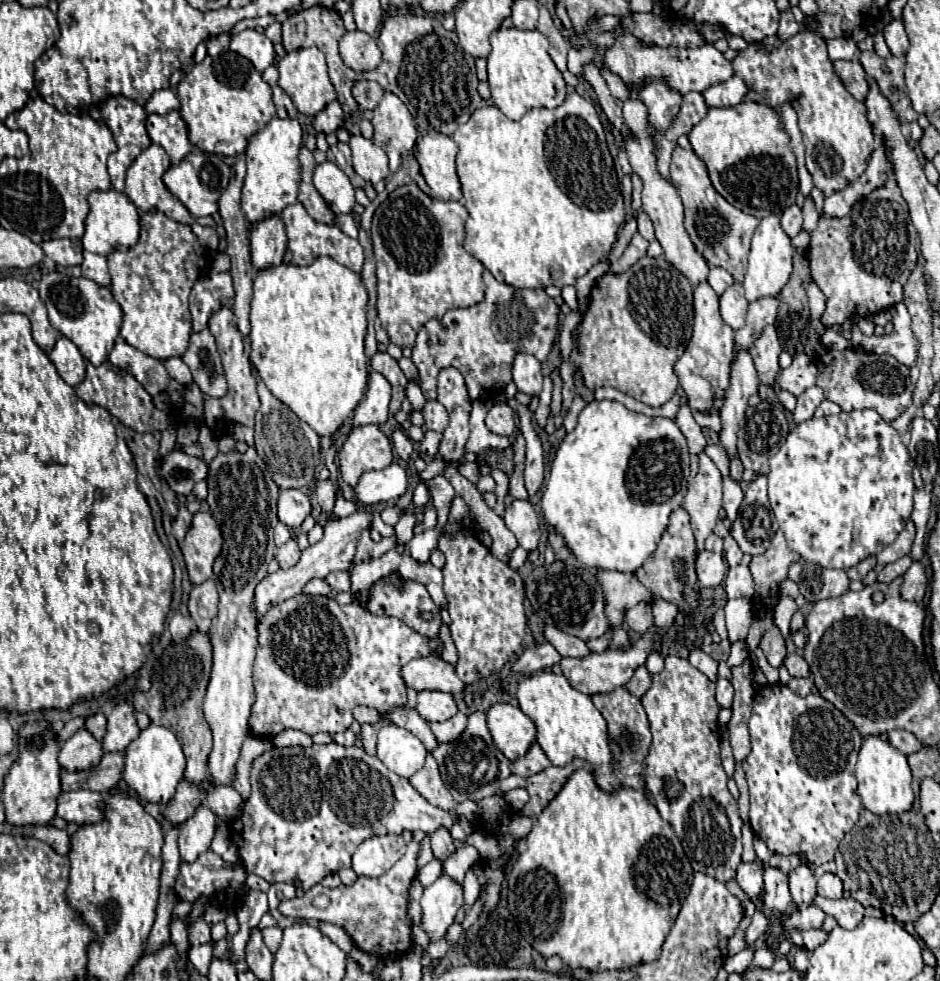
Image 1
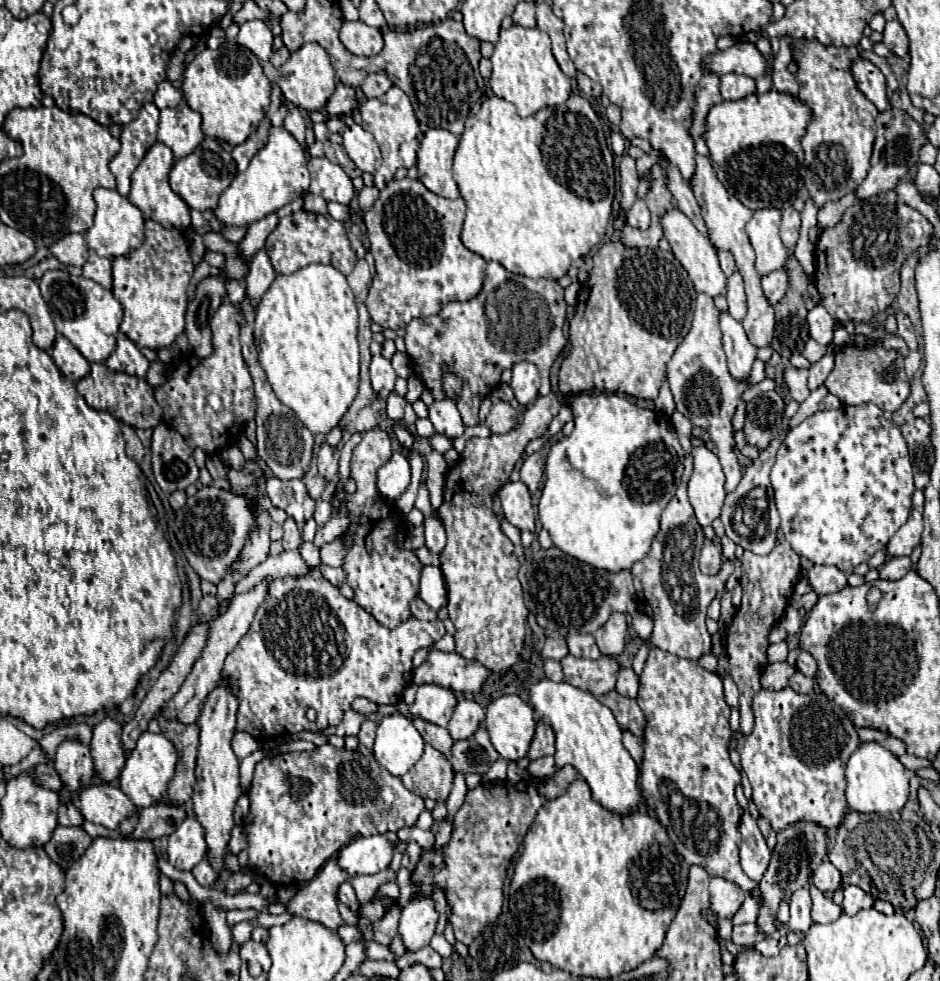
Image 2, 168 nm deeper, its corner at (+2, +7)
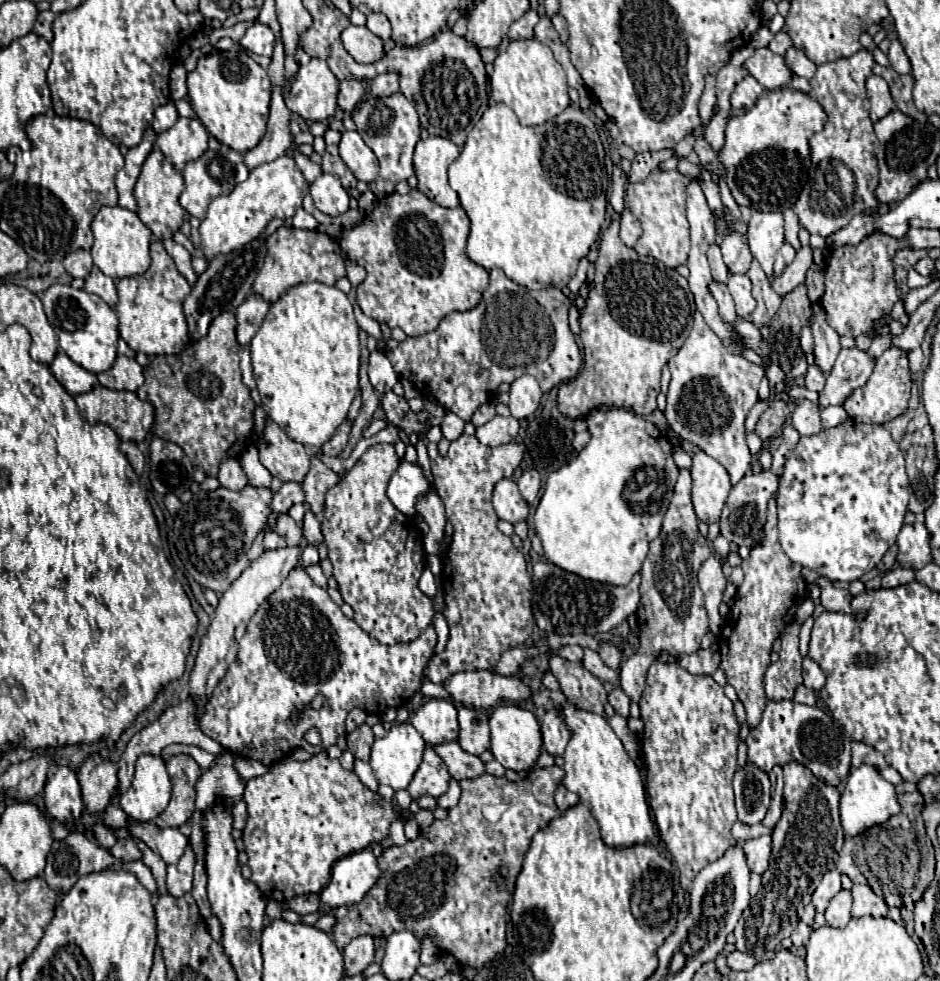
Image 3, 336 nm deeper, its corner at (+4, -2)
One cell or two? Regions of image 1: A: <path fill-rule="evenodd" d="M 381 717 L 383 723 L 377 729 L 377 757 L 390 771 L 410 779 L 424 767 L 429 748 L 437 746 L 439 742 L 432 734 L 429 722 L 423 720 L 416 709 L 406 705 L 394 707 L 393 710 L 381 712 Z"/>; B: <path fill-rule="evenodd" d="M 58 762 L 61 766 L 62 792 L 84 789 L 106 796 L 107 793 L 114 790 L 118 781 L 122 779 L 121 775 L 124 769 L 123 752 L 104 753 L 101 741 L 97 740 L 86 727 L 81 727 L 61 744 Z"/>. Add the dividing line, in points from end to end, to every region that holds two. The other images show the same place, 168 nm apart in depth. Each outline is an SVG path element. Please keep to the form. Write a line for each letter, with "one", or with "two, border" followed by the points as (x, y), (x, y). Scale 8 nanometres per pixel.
A: two, border (383, 723), (395, 723), (411, 731), (428, 749)
B: two, border (104, 753), (98, 763), (88, 769), (71, 771), (64, 768), (61, 769)

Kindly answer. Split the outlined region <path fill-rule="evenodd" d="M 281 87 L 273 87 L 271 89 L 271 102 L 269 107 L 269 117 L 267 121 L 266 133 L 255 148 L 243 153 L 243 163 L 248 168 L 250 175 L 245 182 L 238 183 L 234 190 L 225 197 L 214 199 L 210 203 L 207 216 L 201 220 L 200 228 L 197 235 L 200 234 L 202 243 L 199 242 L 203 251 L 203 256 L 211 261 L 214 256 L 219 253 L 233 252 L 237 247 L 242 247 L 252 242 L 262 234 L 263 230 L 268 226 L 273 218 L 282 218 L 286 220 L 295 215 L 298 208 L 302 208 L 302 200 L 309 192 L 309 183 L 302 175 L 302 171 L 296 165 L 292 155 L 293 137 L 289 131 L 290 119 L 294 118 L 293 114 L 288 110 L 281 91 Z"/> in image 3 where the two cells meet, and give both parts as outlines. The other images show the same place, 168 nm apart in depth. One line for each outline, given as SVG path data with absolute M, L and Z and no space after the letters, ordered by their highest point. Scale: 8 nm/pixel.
M281 87L271 89L269 117L262 140L255 148L243 153L243 163L248 171L274 161L283 153L292 152L294 144L289 123L294 116L284 102L281 89Z
M292 152L283 153L249 172L248 179L238 183L230 194L214 199L206 218L201 220L197 235L202 238L202 243L199 242L202 254L209 261L219 253L233 252L258 239L273 218L292 218L298 208L302 208L302 200L309 192L309 183L296 165Z

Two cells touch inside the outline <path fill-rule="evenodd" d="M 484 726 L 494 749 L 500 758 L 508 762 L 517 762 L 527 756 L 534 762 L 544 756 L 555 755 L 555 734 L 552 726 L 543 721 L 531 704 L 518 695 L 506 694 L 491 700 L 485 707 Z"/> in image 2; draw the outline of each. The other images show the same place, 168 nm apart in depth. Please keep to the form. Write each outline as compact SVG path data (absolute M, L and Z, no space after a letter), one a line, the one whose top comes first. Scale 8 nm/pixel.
M506 694L491 700L485 707L484 726L490 736L492 746L499 753L500 758L508 762L517 762L527 757L536 730L536 712L529 702L514 694Z
M536 715L536 720L535 734L527 754L532 762L544 756L555 755L555 734L552 726L543 721L540 715Z

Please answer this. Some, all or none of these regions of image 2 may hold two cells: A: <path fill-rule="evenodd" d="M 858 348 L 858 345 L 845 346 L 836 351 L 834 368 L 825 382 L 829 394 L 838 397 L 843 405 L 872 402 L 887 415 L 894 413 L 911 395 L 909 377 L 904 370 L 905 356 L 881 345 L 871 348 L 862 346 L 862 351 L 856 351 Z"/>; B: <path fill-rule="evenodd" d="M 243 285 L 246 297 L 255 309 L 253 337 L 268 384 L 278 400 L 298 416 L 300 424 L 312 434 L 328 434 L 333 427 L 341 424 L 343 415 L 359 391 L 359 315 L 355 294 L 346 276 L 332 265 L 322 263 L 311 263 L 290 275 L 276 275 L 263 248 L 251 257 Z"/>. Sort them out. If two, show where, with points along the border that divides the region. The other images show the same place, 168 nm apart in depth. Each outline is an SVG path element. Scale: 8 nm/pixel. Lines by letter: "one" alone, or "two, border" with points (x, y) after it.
A: one
B: two, border (277, 275), (259, 300), (256, 310)

